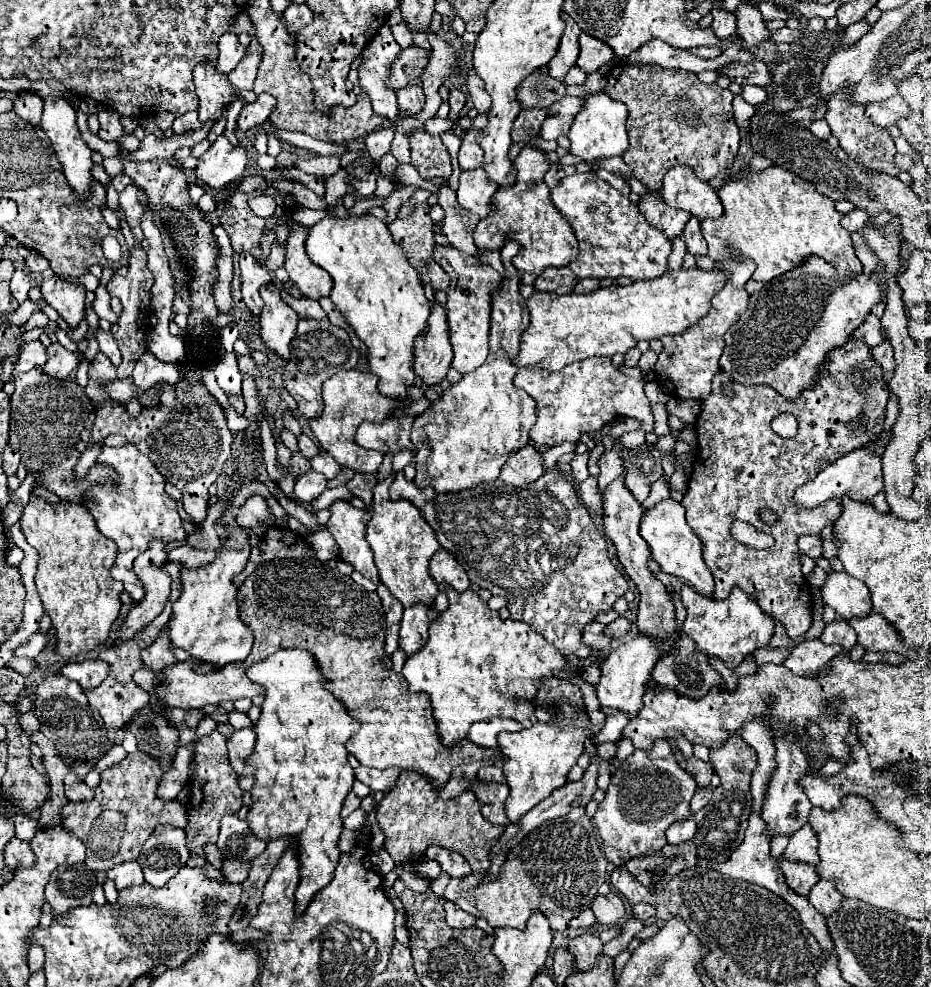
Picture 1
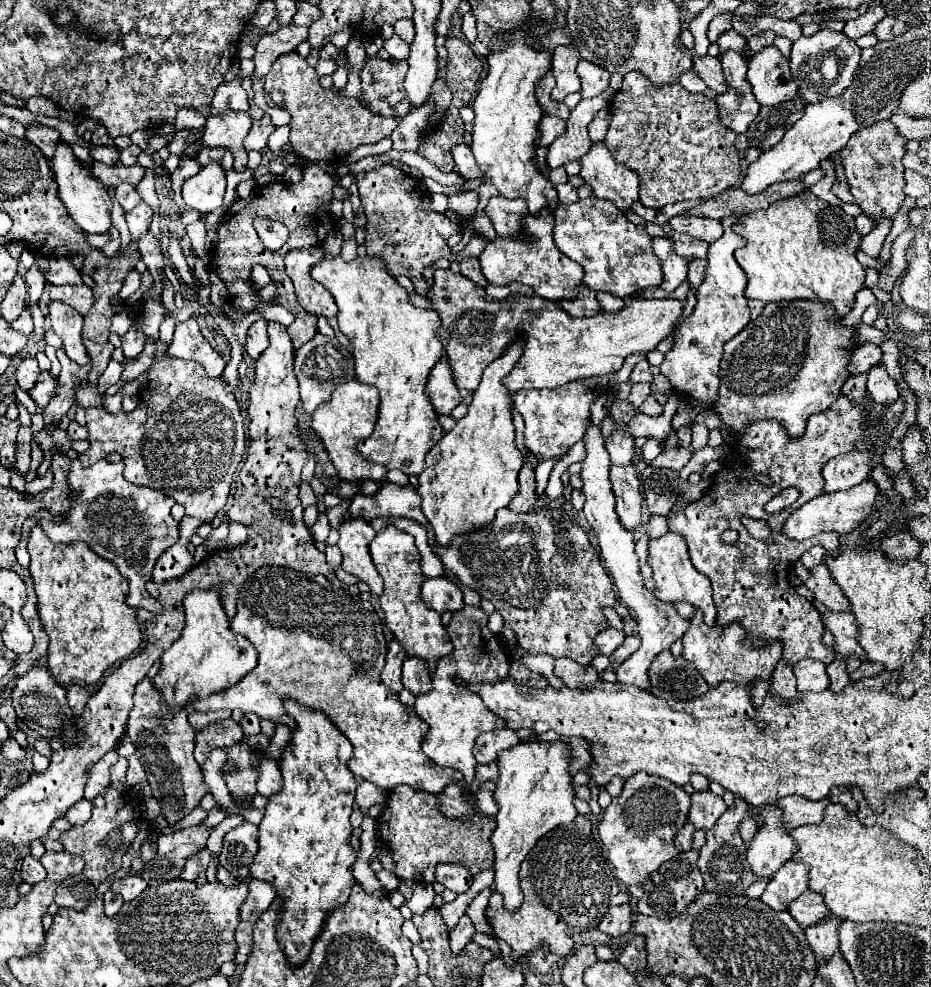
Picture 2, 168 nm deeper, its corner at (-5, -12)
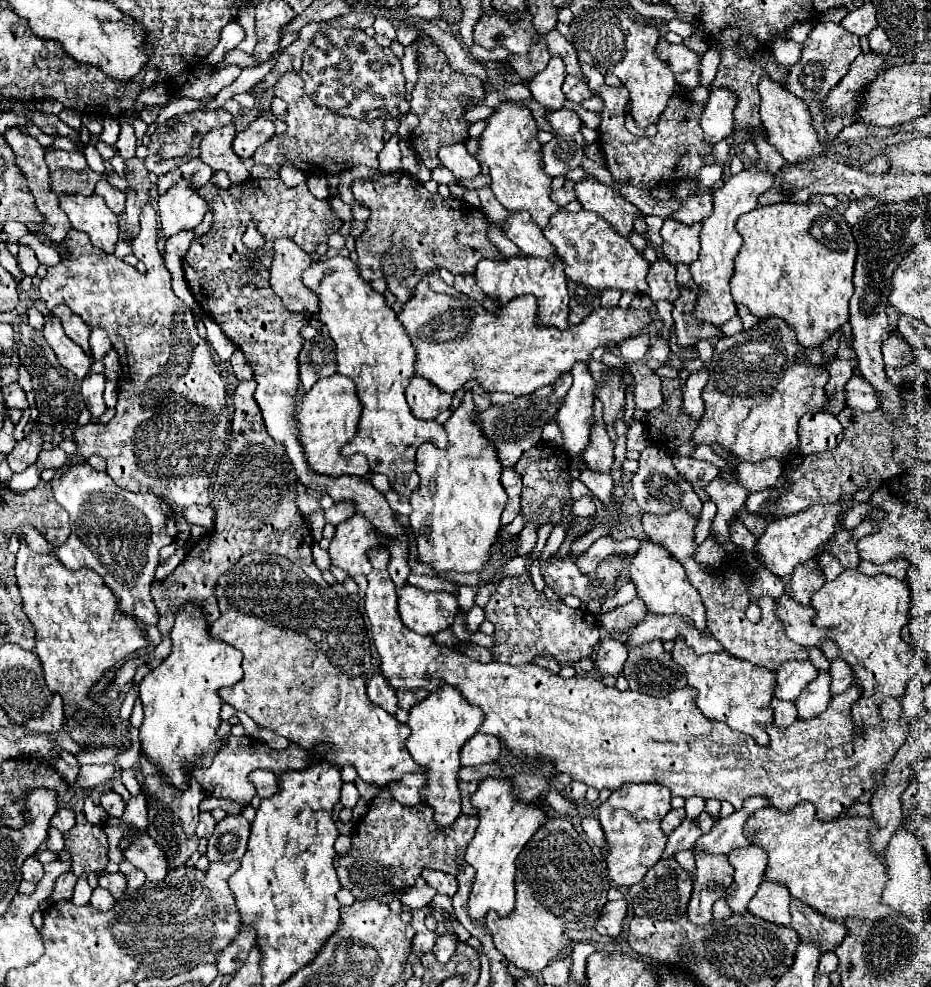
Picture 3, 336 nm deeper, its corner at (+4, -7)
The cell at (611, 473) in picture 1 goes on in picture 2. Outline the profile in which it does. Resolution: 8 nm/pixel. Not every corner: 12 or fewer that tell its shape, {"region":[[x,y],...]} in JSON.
{"region":[[616,425],[606,441],[612,465],[630,465],[634,439]]}

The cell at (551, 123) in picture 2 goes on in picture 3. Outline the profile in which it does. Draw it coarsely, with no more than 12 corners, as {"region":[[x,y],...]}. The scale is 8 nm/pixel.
{"region":[[561,108],[545,118],[561,136],[577,134],[583,124],[575,110]]}

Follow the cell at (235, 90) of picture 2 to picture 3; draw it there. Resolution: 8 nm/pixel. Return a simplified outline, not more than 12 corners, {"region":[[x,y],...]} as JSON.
{"region":[[225,110],[169,118],[151,134],[145,168],[163,176],[199,156],[201,138],[233,124]]}

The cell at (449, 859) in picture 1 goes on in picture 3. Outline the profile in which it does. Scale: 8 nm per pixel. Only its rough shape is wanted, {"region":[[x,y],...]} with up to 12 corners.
{"region":[[423,870],[421,878],[441,894],[453,896],[453,874]]}

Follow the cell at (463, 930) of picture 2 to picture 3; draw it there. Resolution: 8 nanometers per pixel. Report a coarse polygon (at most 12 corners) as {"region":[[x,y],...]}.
{"region":[[445,932],[437,938],[433,954],[439,962],[449,962],[455,952],[455,934]]}

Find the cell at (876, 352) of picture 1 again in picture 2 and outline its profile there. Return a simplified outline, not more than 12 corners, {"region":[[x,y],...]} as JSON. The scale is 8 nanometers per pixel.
{"region":[[884,365],[868,371],[876,403],[898,399],[898,383]]}

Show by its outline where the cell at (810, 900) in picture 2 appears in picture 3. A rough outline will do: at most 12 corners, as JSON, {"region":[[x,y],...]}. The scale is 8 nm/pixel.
{"region":[[791,900],[791,928],[799,940],[833,952],[847,926]]}

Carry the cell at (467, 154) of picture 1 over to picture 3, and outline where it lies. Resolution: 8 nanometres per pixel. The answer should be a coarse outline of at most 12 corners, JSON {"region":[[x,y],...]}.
{"region":[[465,144],[439,148],[455,178],[475,178],[481,168]]}

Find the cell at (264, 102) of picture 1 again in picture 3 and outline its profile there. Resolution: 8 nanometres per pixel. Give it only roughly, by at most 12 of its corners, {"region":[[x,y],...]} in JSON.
{"region":[[267,118],[255,120],[233,140],[239,158],[249,158],[275,136]]}

